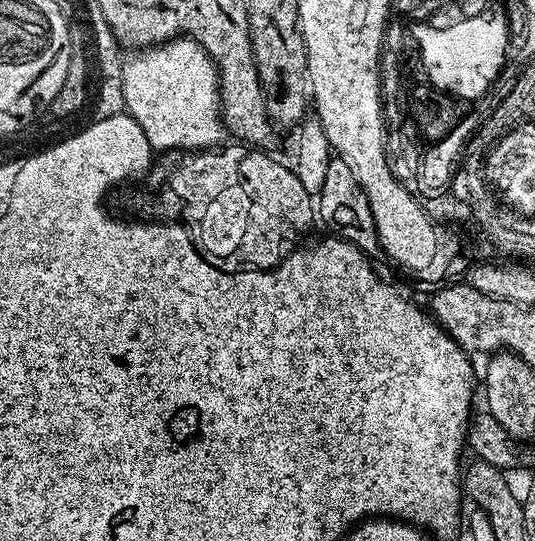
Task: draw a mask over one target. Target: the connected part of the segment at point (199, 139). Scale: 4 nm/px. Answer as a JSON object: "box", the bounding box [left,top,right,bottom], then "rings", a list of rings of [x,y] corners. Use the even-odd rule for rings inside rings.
{"box":[122,35,228,151],"rings":[[[179,35],[131,53],[122,63],[124,109],[148,135],[151,150],[201,151],[221,146],[228,130],[222,120],[218,67],[200,42]]]}

